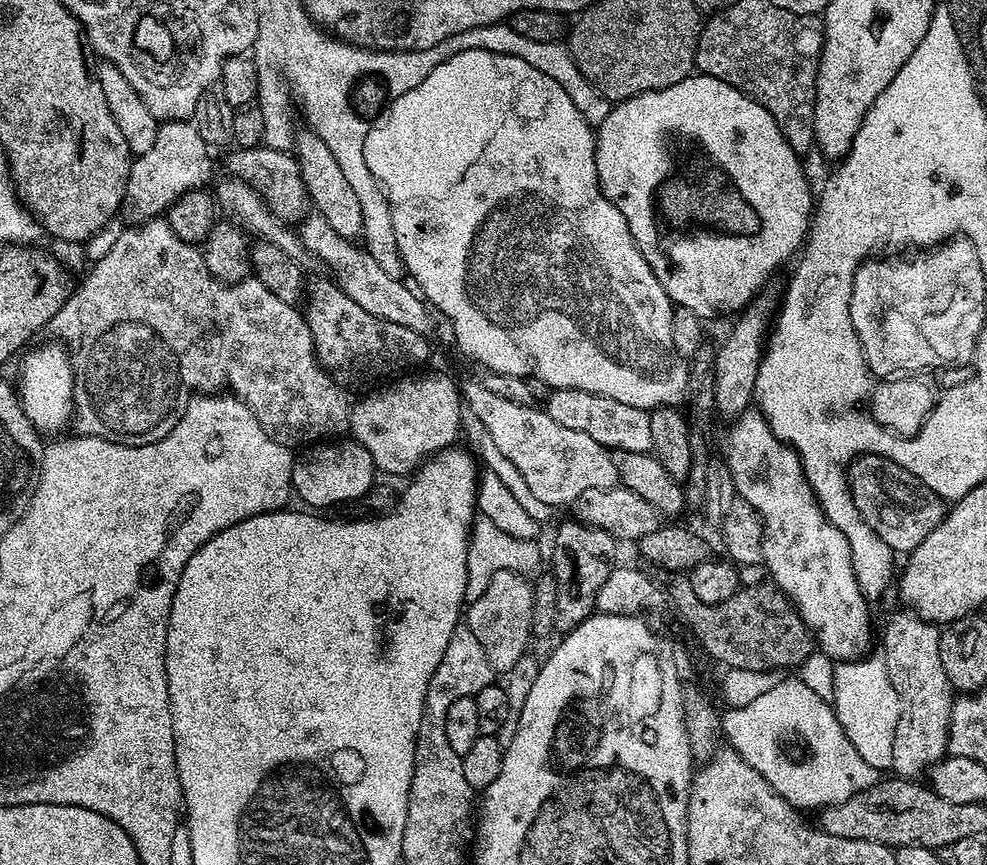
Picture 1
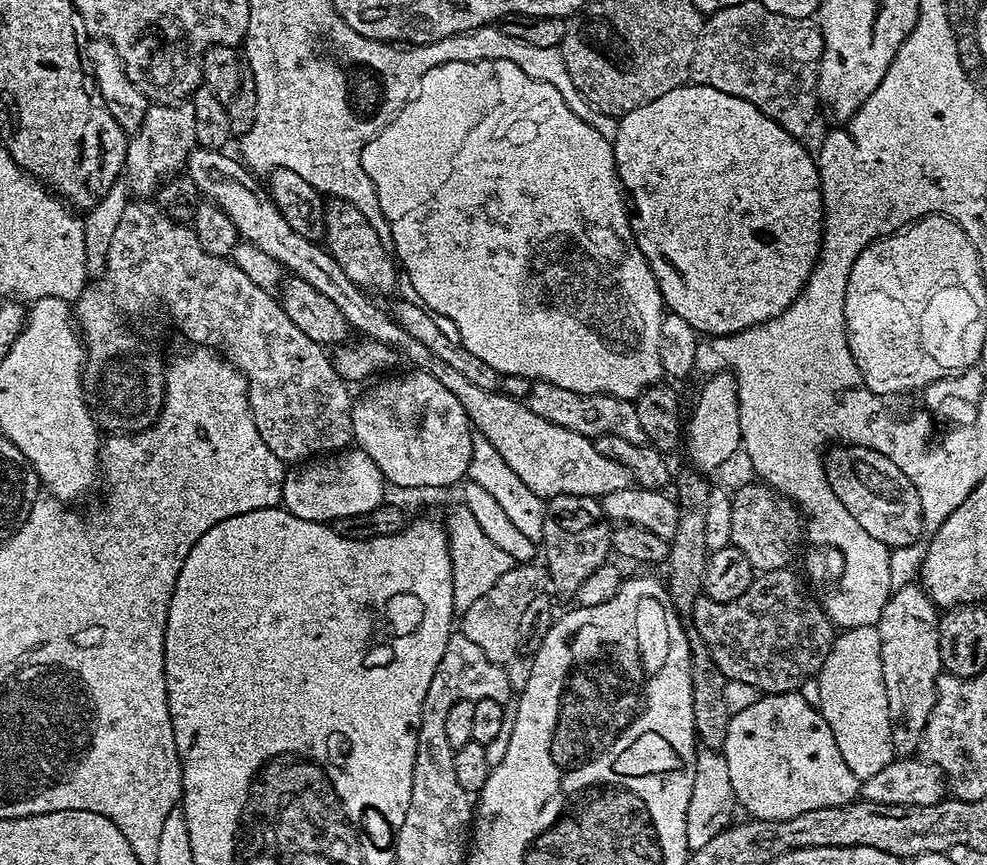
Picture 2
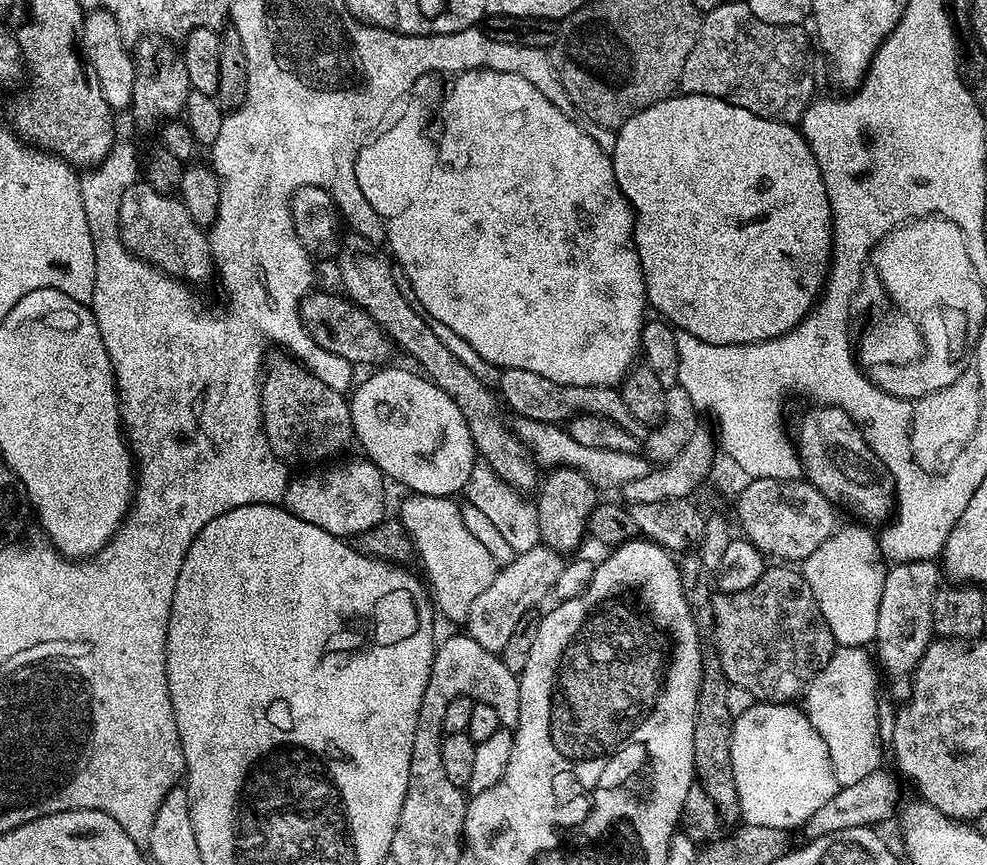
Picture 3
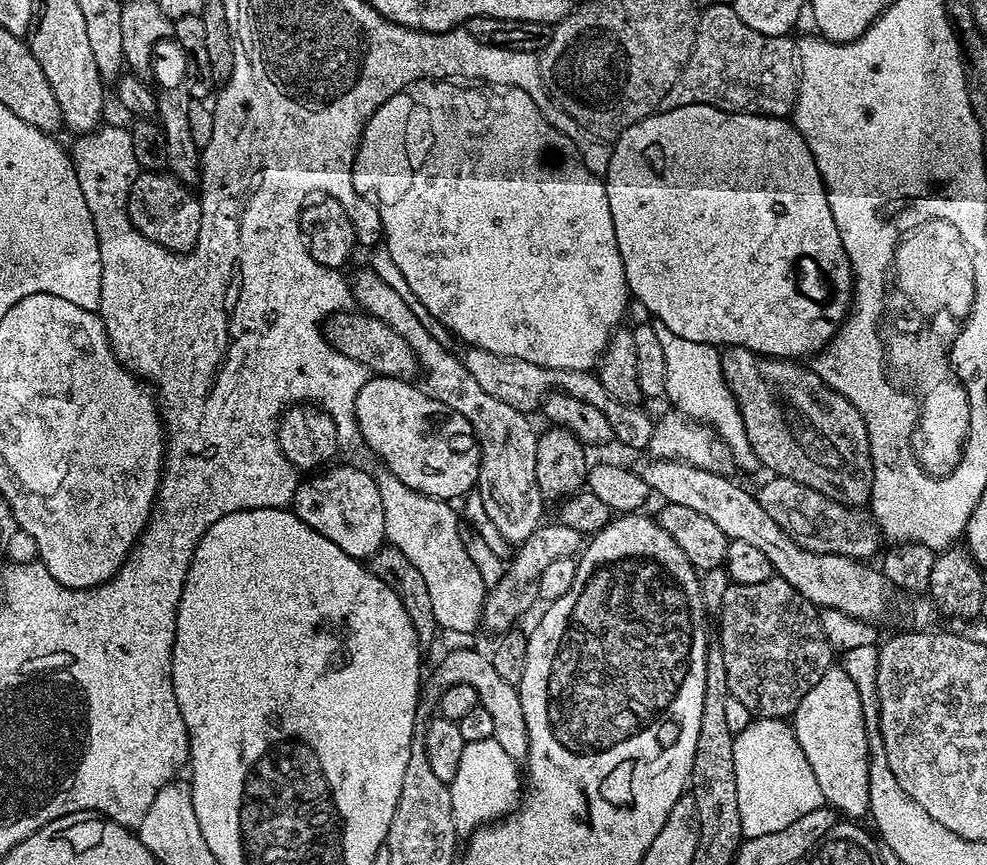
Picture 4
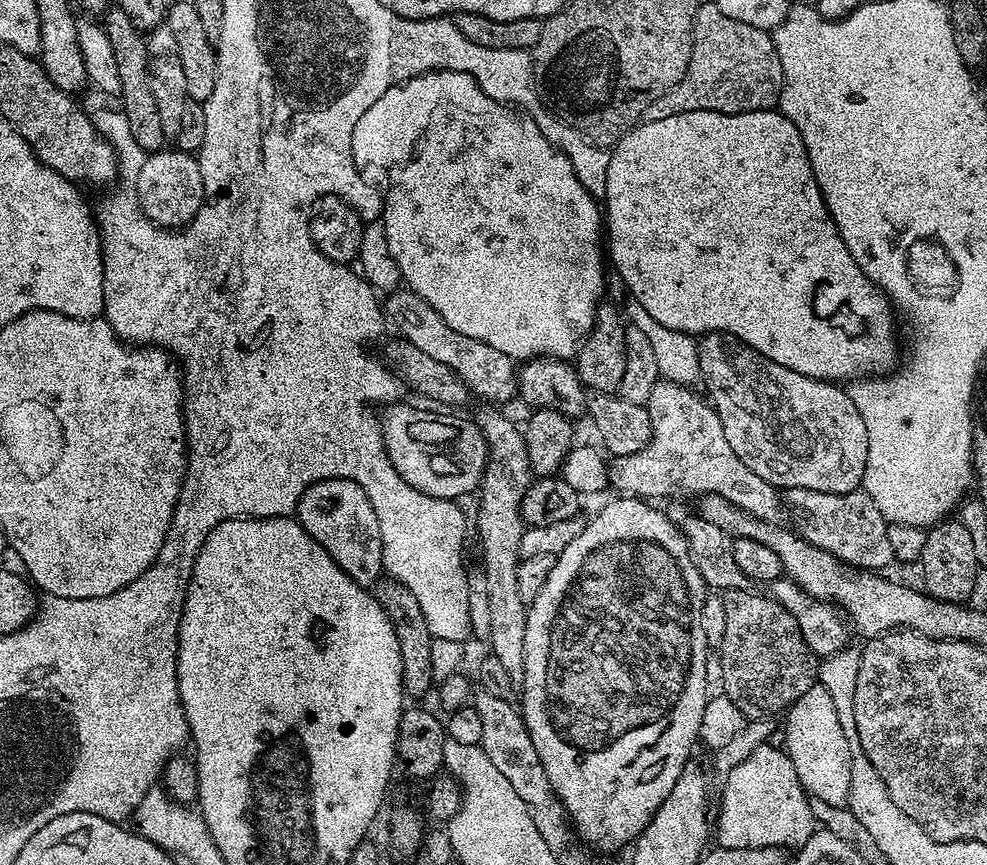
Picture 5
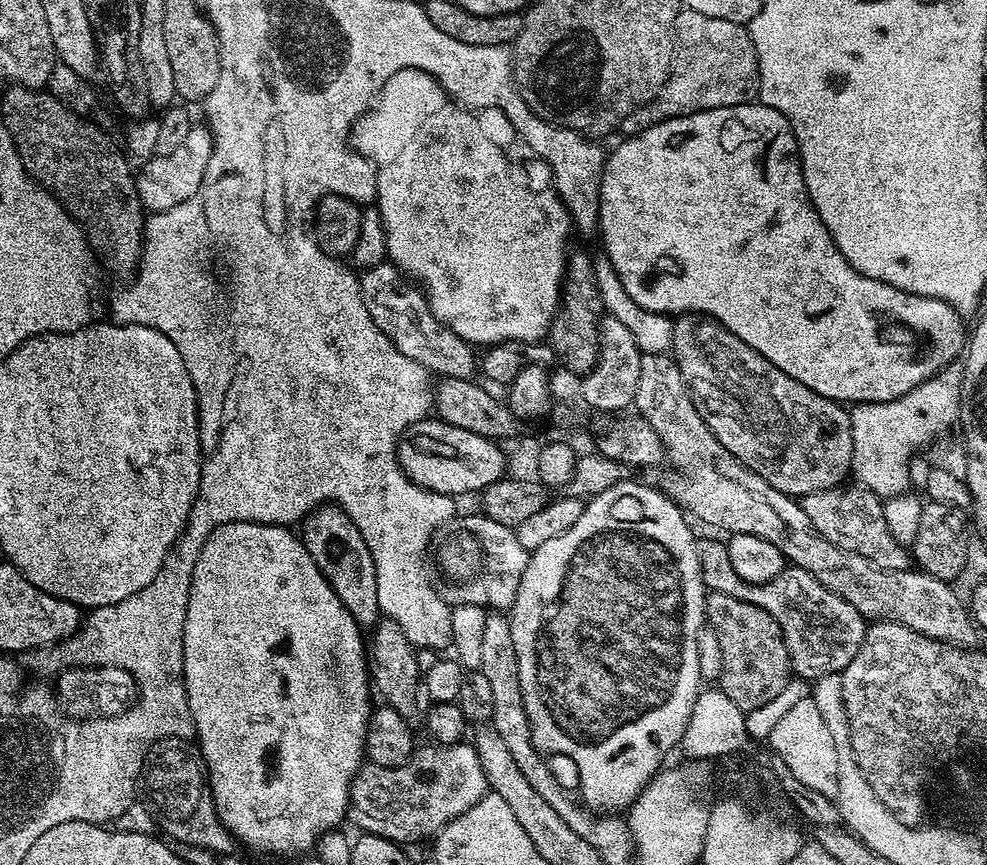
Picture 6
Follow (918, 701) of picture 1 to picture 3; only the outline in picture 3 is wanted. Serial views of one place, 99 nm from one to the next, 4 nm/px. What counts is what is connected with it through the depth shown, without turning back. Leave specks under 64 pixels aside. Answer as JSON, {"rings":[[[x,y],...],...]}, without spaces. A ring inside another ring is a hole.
{"rings":[[[931,560],[893,563],[885,571],[874,649],[880,655],[880,664],[886,671],[911,673],[932,643],[932,603],[936,589],[942,584],[940,576],[942,577],[941,569]]]}

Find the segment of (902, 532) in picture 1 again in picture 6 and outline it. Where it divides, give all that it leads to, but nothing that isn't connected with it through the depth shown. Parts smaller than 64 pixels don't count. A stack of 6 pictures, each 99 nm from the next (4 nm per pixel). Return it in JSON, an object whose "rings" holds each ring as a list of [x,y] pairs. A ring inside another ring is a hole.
{"rings":[[[685,314],[675,317],[672,325],[674,338],[672,349],[680,365],[680,373],[686,386],[692,391],[698,414],[710,426],[710,430],[752,472],[770,482],[774,490],[793,498],[803,498],[818,490],[838,488],[849,479],[852,470],[852,418],[843,403],[814,394],[802,382],[794,382],[790,374],[782,374],[778,366],[766,362],[758,350],[746,346],[730,330],[707,316]]]}

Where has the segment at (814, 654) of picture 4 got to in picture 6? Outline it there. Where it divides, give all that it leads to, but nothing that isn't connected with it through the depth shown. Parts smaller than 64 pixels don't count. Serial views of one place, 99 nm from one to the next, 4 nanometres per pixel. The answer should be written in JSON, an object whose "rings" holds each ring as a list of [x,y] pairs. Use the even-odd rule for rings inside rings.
{"rings":[[[717,592],[707,593],[704,610],[722,650],[722,670],[718,681],[720,691],[728,695],[730,702],[738,702],[745,713],[777,697],[794,673],[788,647],[776,619],[762,610],[762,606]]]}

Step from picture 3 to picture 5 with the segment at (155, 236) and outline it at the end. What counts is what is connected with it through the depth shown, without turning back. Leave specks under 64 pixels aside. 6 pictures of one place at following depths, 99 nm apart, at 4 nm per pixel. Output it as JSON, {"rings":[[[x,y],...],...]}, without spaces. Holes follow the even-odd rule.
{"rings":[[[161,150],[143,157],[136,172],[134,192],[140,210],[150,222],[159,228],[179,230],[190,223],[204,205],[204,187],[199,159],[191,152]]]}

